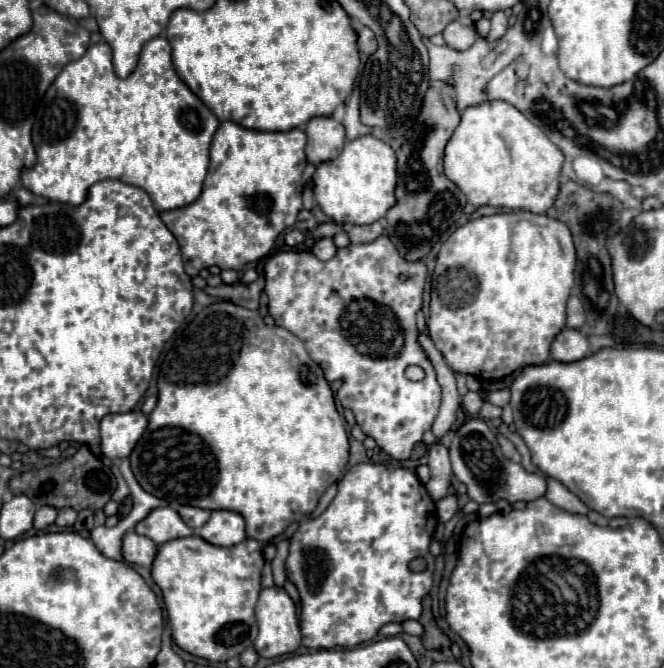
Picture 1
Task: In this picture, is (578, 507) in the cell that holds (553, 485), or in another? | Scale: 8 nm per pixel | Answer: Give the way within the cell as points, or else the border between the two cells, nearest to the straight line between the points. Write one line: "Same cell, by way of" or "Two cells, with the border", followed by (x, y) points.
Same cell, by way of (565, 498)

